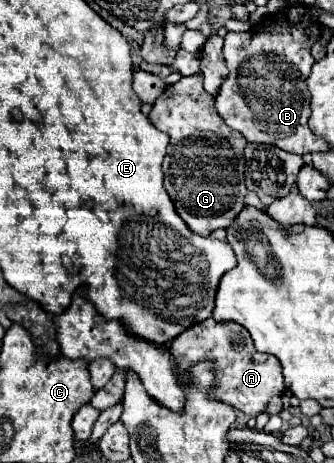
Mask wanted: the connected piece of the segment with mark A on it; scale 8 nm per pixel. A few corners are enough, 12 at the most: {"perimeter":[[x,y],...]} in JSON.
{"perimeter":[[212,318],[170,342],[180,370],[216,362],[216,396],[260,414],[286,392],[276,356]]}

